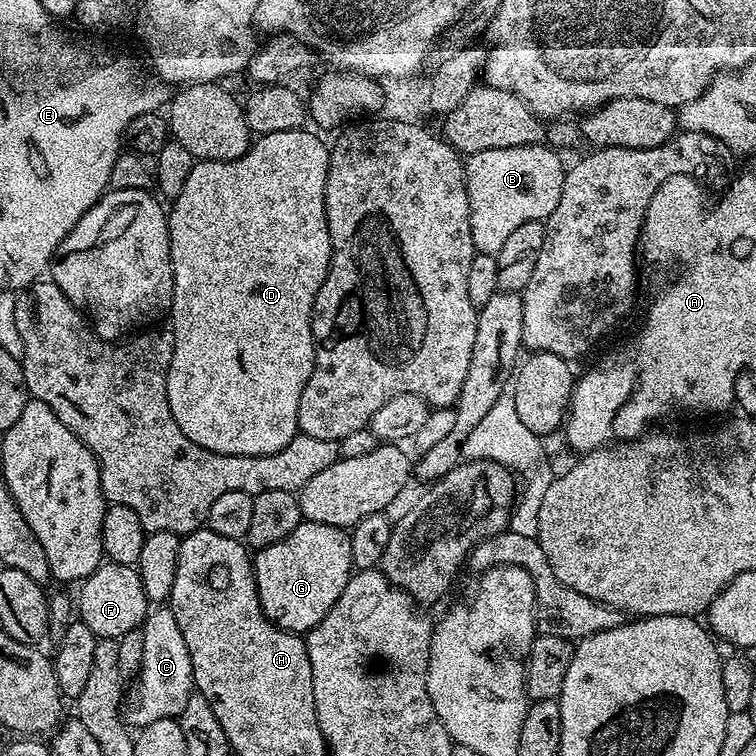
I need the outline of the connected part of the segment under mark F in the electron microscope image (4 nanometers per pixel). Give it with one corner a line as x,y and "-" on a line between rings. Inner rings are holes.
105,562
84,579
79,588
79,623
90,626
92,633
101,640
119,640
126,633
137,631
150,611
150,601
146,598
146,590
142,590
140,573
130,564

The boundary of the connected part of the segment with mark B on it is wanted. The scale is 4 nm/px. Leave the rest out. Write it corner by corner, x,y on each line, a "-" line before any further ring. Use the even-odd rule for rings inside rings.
547,143
527,144
526,146
510,146
498,150
482,150
464,160
464,185
470,202
470,234
477,252
485,252
495,256
498,250
502,250
506,238
510,238
510,234
514,234
514,230
518,230
518,226
522,226
522,222
534,222
535,220
544,222
547,221
550,214
554,214
554,206
558,206
558,198
562,198
562,182
566,171
566,164
560,161
560,156
555,151
559,152
555,147
549,146

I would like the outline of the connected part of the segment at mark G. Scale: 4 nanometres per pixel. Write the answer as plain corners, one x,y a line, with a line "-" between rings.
304,520
282,542
274,542
255,553
254,571
258,598
268,621
287,632
307,634
330,614
330,606
338,602
354,571
348,532

